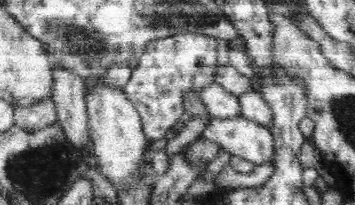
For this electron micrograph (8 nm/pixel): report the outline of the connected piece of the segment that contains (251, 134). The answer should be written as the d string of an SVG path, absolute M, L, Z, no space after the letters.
M213 117L201 136L218 144L231 156L238 156L255 166L270 163L274 155L275 146L270 129L245 117Z

